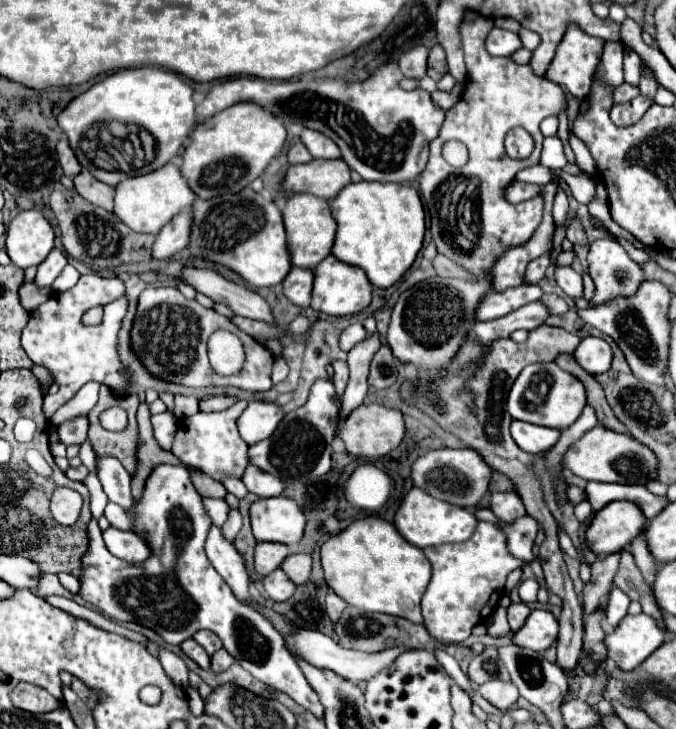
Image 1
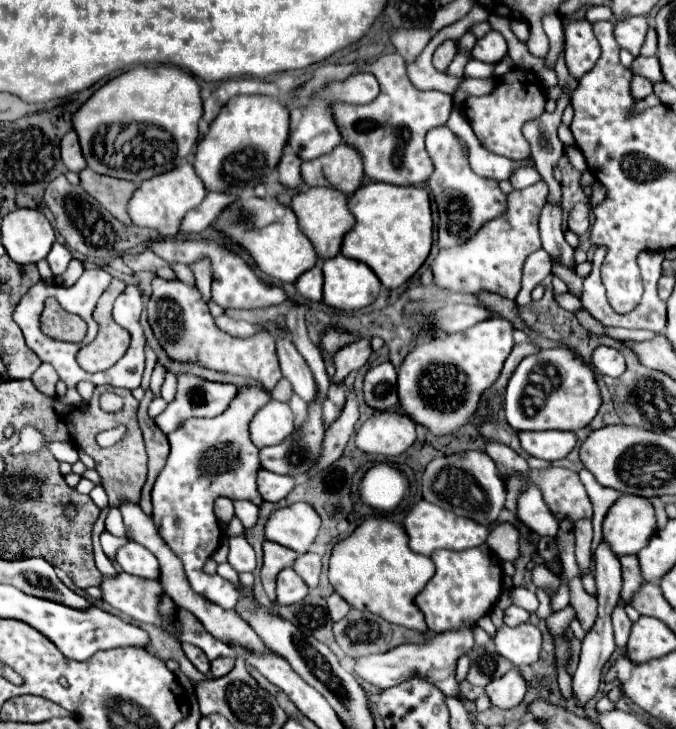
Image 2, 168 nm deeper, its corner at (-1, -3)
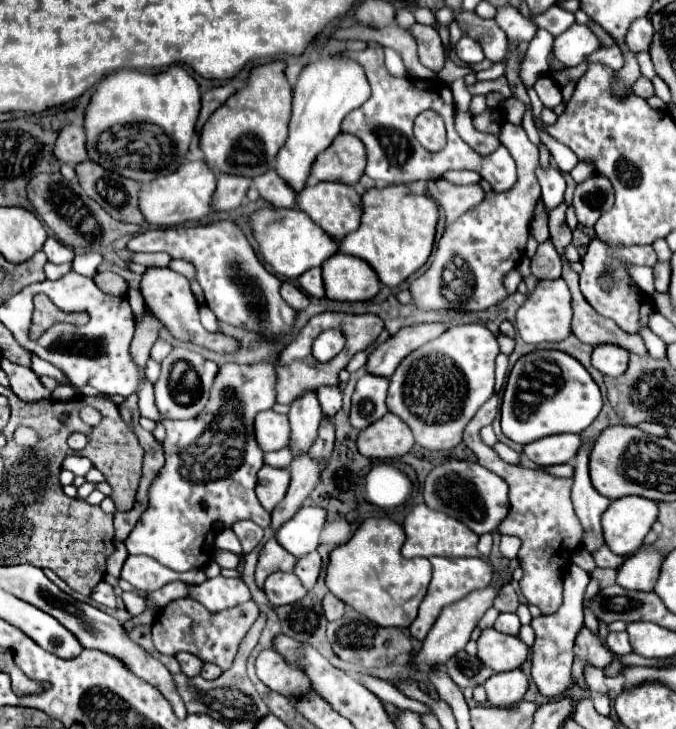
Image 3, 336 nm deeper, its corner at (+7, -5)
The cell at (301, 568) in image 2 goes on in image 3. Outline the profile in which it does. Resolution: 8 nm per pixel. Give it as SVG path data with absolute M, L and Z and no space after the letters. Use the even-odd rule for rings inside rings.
M310 552L308 556L302 556L296 566L294 566L294 574L300 578L300 582L304 584L306 590L312 590L318 574L320 574L320 566L322 560L318 556L318 552Z

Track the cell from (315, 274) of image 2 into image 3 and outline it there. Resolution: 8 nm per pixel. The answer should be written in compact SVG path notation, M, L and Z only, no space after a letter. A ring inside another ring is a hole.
M312 268L308 272L304 272L300 278L298 278L298 284L300 288L312 296L312 298L324 298L324 286L322 286L322 276L320 276L320 268Z

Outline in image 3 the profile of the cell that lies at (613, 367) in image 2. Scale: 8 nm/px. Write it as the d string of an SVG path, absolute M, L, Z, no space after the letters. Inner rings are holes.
M600 344L592 352L592 366L604 376L620 376L628 366L628 352L614 344Z

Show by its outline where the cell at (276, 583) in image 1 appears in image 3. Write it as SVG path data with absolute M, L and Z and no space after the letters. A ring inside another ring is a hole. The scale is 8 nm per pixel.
M274 572L264 582L264 594L268 602L278 608L284 604L294 604L306 596L302 582L296 578L294 572Z

